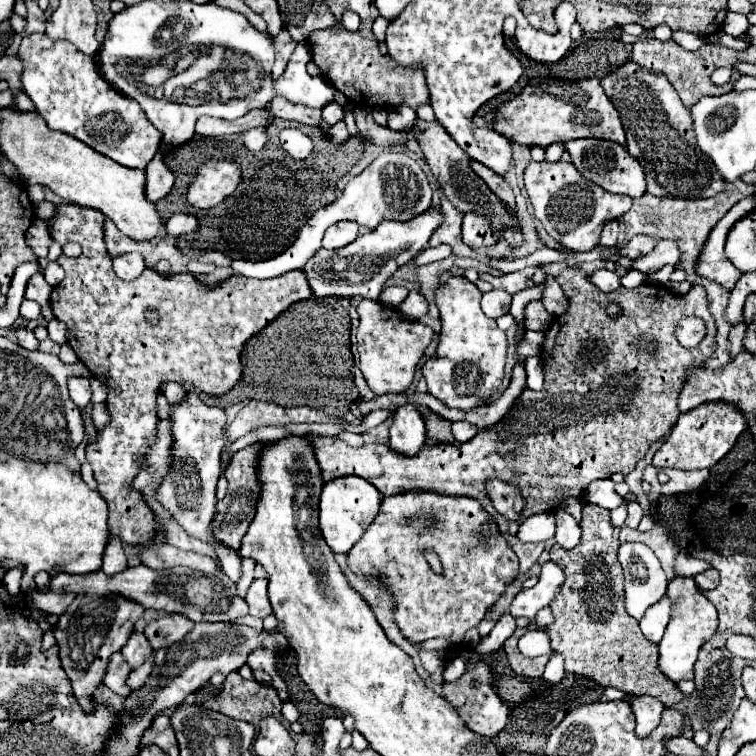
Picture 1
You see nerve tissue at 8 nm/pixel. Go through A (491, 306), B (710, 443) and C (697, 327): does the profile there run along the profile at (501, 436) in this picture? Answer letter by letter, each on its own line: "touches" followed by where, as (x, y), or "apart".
A: apart
B: touches (674, 423)
C: touches (700, 340)

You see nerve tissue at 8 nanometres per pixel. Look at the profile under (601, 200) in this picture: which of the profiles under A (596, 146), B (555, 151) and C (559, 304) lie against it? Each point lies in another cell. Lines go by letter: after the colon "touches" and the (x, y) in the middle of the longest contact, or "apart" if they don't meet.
A: touches (597, 183)
B: touches (552, 161)
C: apart

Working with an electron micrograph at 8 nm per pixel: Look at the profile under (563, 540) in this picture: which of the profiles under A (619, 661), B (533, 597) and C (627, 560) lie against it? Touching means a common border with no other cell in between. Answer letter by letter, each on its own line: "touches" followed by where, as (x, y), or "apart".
A: touches (576, 544)
B: apart
C: apart

